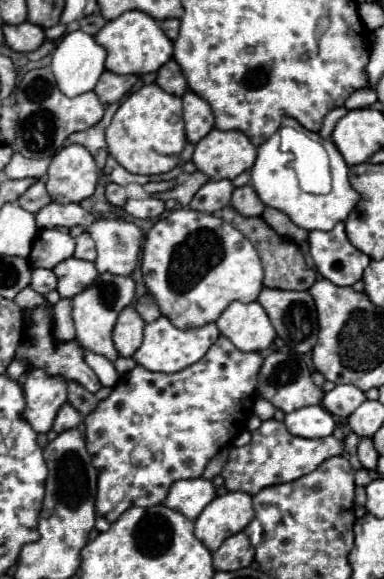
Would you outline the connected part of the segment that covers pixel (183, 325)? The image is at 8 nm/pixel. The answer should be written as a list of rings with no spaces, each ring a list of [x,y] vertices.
[[[189,208],[171,210],[169,216],[155,222],[153,228],[147,232],[143,246],[141,274],[147,294],[151,294],[157,300],[161,314],[169,318],[171,324],[179,330],[201,328],[209,322],[217,322],[217,318],[233,300],[249,304],[255,302],[259,292],[263,290],[263,268],[251,242],[247,242],[247,238],[241,232],[225,224],[221,218]]]

